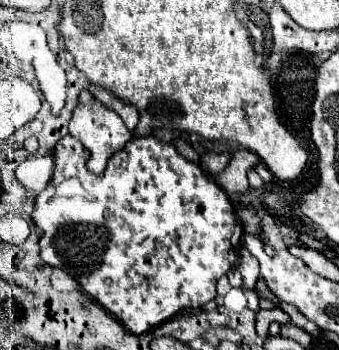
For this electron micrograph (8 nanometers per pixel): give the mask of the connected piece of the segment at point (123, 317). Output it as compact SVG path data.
M65 136L57 142L55 150L53 150L53 162L55 162L55 172L51 182L47 184L47 188L37 196L35 200L35 212L33 212L33 222L37 224L37 228L41 230L41 238L39 238L39 248L41 248L41 260L49 266L61 268L67 274L71 274L79 286L83 288L85 294L89 294L93 300L97 300L105 310L109 310L115 318L119 318L119 322L133 334L145 334L147 330L155 328L157 324L173 318L175 314L183 312L183 310L197 310L203 304L207 304L209 300L215 298L215 284L217 280L227 274L229 270L233 270L239 250L241 250L241 236L243 236L243 226L239 224L235 210L227 198L227 194L221 190L221 186L207 174L201 170L201 166L197 166L195 162L185 160L181 154L177 154L177 150L171 144L159 142L153 136L145 136L145 138L133 138L125 144L125 148L121 148L117 154L113 154L113 158L109 158L107 170L103 172L103 176L95 176L85 168L85 160L89 156L89 152L85 150L85 146L81 146L81 142L77 142L73 136Z

